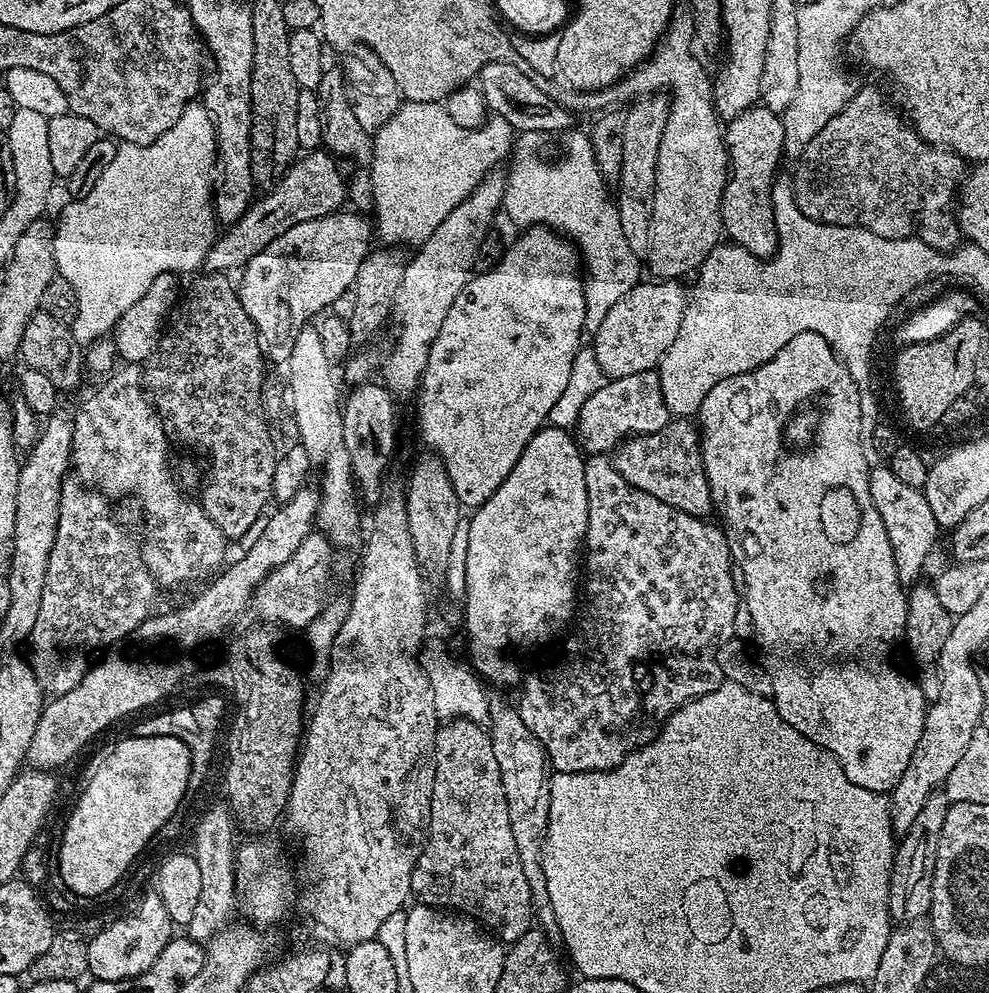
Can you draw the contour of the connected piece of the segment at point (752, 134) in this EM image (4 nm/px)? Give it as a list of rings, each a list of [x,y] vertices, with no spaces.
[[[755,104],[727,121],[724,129],[730,177],[724,187],[720,207],[721,227],[733,243],[743,246],[761,260],[768,260],[776,255],[778,246],[772,190],[778,178],[776,172],[782,152],[786,149],[787,132],[784,121],[779,113],[764,105]]]

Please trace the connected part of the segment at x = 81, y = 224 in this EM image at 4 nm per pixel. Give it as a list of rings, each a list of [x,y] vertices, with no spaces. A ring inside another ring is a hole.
[[[193,102],[182,110],[178,122],[166,130],[155,140],[153,144],[126,144],[121,143],[114,154],[114,162],[106,166],[106,174],[98,178],[94,190],[84,193],[83,196],[73,199],[73,204],[68,204],[64,208],[64,213],[60,216],[60,221],[55,221],[55,236],[52,242],[53,260],[56,263],[56,271],[70,286],[74,286],[74,294],[78,298],[78,314],[74,321],[74,330],[81,343],[89,344],[101,339],[100,335],[100,316],[104,316],[104,324],[111,324],[114,328],[120,317],[134,302],[138,302],[146,290],[150,289],[154,278],[167,272],[182,274],[182,272],[195,273],[201,267],[208,253],[208,248],[214,239],[212,224],[214,225],[214,169],[217,167],[216,159],[216,128],[212,124],[211,114],[204,109],[203,103]]]

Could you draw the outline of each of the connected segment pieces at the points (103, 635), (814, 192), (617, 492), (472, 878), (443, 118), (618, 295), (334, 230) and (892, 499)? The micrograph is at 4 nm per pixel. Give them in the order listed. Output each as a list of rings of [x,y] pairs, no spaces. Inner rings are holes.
[[[68,478],[64,481],[64,489],[60,492],[60,513],[58,514],[58,530],[54,538],[54,546],[50,550],[50,562],[46,566],[46,580],[44,582],[44,589],[42,590],[42,606],[38,606],[38,618],[32,627],[32,635],[30,637],[30,644],[33,644],[36,649],[30,655],[30,663],[33,673],[36,675],[37,681],[42,683],[41,690],[49,697],[55,698],[66,694],[70,690],[74,690],[74,686],[78,686],[78,682],[82,682],[82,678],[92,667],[96,656],[103,648],[108,648],[111,644],[116,644],[119,640],[127,641],[132,633],[140,627],[142,622],[146,622],[149,616],[153,615],[156,604],[156,591],[158,585],[156,579],[150,574],[150,570],[144,561],[144,554],[139,543],[132,541],[132,536],[119,524],[118,521],[112,517],[112,508],[109,497],[105,496],[103,492],[97,492],[83,484],[75,478]]]
[[[857,87],[846,102],[846,106],[842,106],[842,110],[838,110],[838,114],[834,114],[834,118],[830,118],[830,122],[826,122],[826,126],[822,126],[822,130],[818,130],[818,134],[814,134],[814,138],[810,138],[810,142],[803,145],[801,152],[804,153],[801,154],[800,161],[796,164],[796,176],[791,177],[792,193],[796,199],[796,205],[798,210],[802,210],[802,214],[806,214],[811,220],[817,220],[823,224],[865,228],[878,234],[878,238],[918,239],[926,242],[926,246],[936,248],[942,253],[951,253],[962,244],[962,233],[960,224],[956,221],[954,205],[957,203],[960,186],[966,175],[966,161],[963,156],[959,156],[951,148],[939,148],[936,144],[928,144],[916,133],[915,127],[903,115],[901,116],[896,113],[895,106],[888,101],[888,96],[882,89]]]
[[[592,454],[585,459],[584,462],[584,477],[586,478],[586,498],[588,499],[588,534],[586,537],[586,572],[588,568],[588,581],[583,581],[582,588],[588,591],[588,609],[584,612],[584,617],[580,621],[577,619],[576,633],[569,638],[564,644],[564,657],[561,658],[557,664],[552,664],[549,668],[544,668],[541,672],[532,672],[523,677],[522,687],[520,692],[520,704],[518,703],[518,711],[522,718],[522,722],[526,724],[533,732],[534,737],[538,738],[538,742],[541,743],[545,750],[545,754],[548,758],[548,763],[556,772],[608,772],[612,768],[618,767],[631,752],[635,752],[649,744],[655,736],[660,733],[661,727],[665,720],[672,715],[676,709],[681,708],[687,700],[693,700],[699,696],[705,696],[710,694],[714,690],[718,690],[720,684],[725,683],[722,670],[718,666],[716,661],[716,655],[718,650],[728,640],[733,639],[734,633],[732,632],[736,628],[736,611],[741,611],[742,608],[742,596],[738,591],[738,580],[734,575],[734,561],[730,550],[728,549],[728,540],[724,536],[723,527],[719,523],[713,522],[713,524],[707,524],[707,519],[699,516],[691,516],[686,514],[682,510],[674,510],[674,506],[666,506],[666,502],[658,502],[658,498],[654,498],[654,494],[646,494],[646,490],[638,490],[638,486],[630,486],[630,482],[626,482],[626,478],[622,478],[622,474],[618,474],[618,470],[614,470],[611,459],[604,454]]]
[[[457,719],[441,723],[436,729],[436,773],[432,816],[426,829],[426,843],[414,866],[412,896],[431,908],[451,910],[479,922],[495,939],[511,946],[533,927],[533,906],[530,887],[522,872],[513,831],[510,830],[502,774],[485,725]]]
[[[410,100],[401,105],[374,133],[370,157],[372,203],[378,236],[385,245],[419,246],[442,226],[450,210],[484,181],[495,169],[492,167],[513,151],[514,131],[498,115],[489,115],[480,128],[463,129],[450,120],[443,103]]]
[[[572,130],[567,133],[563,138],[564,140],[564,157],[561,158],[560,164],[547,164],[544,160],[539,160],[536,156],[531,156],[528,152],[522,152],[518,156],[511,157],[512,165],[509,166],[508,172],[506,171],[506,179],[504,181],[504,203],[502,205],[503,215],[508,215],[514,223],[517,224],[517,229],[527,230],[537,226],[551,228],[561,234],[567,239],[571,240],[576,245],[579,255],[582,257],[582,268],[586,275],[583,277],[584,281],[584,297],[586,298],[586,314],[584,315],[584,327],[588,330],[595,330],[598,326],[602,326],[602,318],[606,318],[606,314],[610,314],[610,310],[614,304],[626,298],[626,294],[630,294],[630,290],[634,285],[641,283],[642,276],[640,276],[640,268],[642,272],[642,260],[634,254],[634,250],[630,250],[630,242],[626,242],[626,234],[622,234],[622,222],[620,215],[616,209],[616,200],[608,193],[610,188],[609,181],[604,179],[604,176],[599,172],[598,163],[595,161],[594,150],[591,148],[591,138],[587,131],[576,132]]]
[[[344,210],[339,214],[302,222],[298,226],[286,230],[286,234],[274,238],[274,242],[270,242],[270,246],[266,246],[261,252],[254,254],[254,258],[250,258],[250,262],[245,264],[239,273],[241,276],[240,280],[238,279],[238,291],[242,306],[246,310],[246,314],[250,314],[261,337],[281,336],[284,342],[291,341],[294,335],[292,320],[307,314],[307,304],[312,304],[316,300],[318,307],[324,308],[324,310],[331,309],[332,303],[355,285],[358,270],[364,259],[367,258],[370,245],[373,243],[373,241],[371,242],[372,236],[374,240],[373,225],[371,223],[368,225],[363,218],[365,218],[363,215],[357,214],[355,211]]]
[[[891,466],[873,467],[868,473],[868,481],[870,498],[874,498],[878,514],[882,514],[882,526],[886,526],[886,538],[890,538],[890,546],[894,550],[894,566],[898,570],[898,578],[905,586],[915,585],[923,577],[920,575],[928,564],[928,555],[936,539],[942,535],[940,523],[934,518],[930,502],[926,502],[923,491],[901,482]]]

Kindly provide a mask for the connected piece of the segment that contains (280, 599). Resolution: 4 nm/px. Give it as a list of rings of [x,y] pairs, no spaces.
[[[314,530],[294,550],[294,554],[282,566],[278,566],[256,587],[251,607],[260,611],[261,621],[269,625],[285,624],[288,628],[307,629],[314,618],[326,607],[328,582],[332,576],[332,551],[334,545],[323,532]]]

